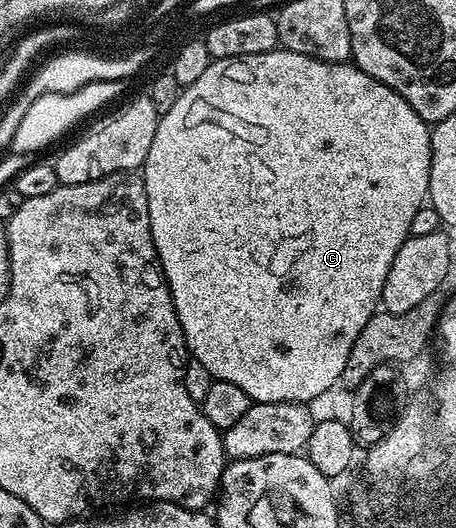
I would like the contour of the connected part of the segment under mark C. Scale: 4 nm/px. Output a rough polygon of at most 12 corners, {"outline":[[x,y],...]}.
{"outline":[[214,60],[140,179],[189,355],[341,381],[430,195],[353,63]]}

